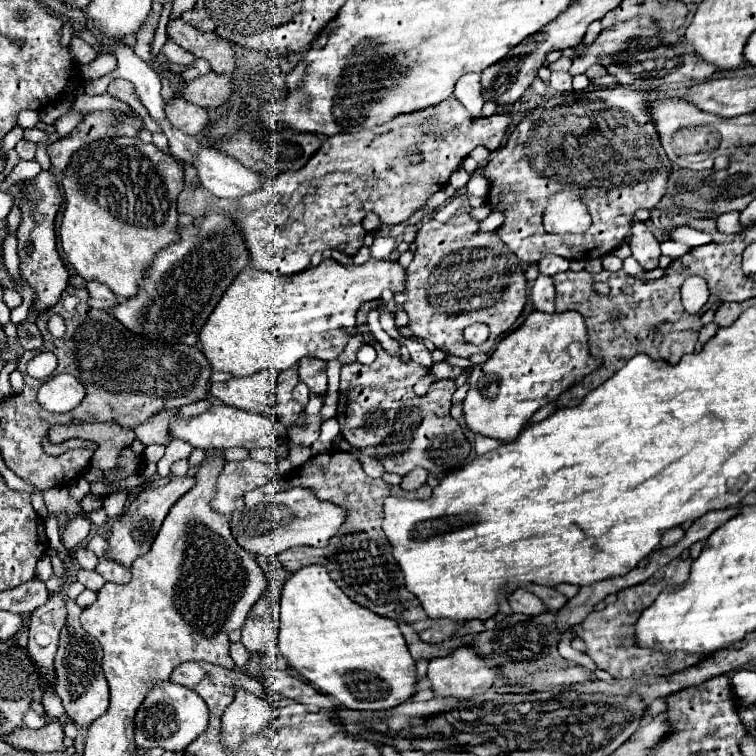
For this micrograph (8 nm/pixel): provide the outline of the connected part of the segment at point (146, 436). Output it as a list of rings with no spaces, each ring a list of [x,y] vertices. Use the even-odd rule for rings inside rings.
[[[163,410],[159,416],[153,416],[149,422],[143,422],[139,426],[137,438],[143,444],[163,444],[167,446],[171,442],[169,438],[169,424],[177,410]]]

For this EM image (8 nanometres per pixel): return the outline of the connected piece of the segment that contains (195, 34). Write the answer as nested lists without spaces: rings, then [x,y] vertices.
[[[181,18],[171,20],[167,24],[167,34],[187,52],[197,58],[205,58],[211,64],[211,70],[217,74],[231,74],[233,72],[233,44],[221,40],[215,32],[199,32],[193,26],[185,26]]]

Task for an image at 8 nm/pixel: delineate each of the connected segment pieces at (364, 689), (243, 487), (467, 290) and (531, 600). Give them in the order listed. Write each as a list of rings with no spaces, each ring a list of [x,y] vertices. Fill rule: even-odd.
[[[313,564],[293,574],[281,594],[281,620],[279,620],[279,648],[283,658],[309,682],[325,694],[333,694],[341,706],[351,710],[389,710],[409,700],[417,690],[415,660],[409,654],[407,642],[395,620],[377,616],[375,612],[355,604],[341,588],[329,578],[323,566]],[[347,672],[353,674],[353,686],[347,682]]]
[[[251,458],[241,462],[227,462],[219,480],[217,480],[217,494],[211,500],[211,506],[221,514],[231,514],[237,508],[243,508],[243,494],[265,486],[271,482],[273,470],[269,464],[255,462]]]
[[[459,214],[449,224],[437,220],[421,224],[417,254],[407,268],[405,292],[409,294],[409,302],[403,304],[411,320],[411,330],[421,330],[421,338],[429,338],[429,324],[447,324],[447,336],[439,340],[443,344],[437,346],[447,348],[453,356],[469,358],[477,352],[489,352],[497,336],[513,328],[527,304],[527,282],[519,258],[505,244],[495,242],[497,236],[479,232],[479,222],[473,220],[471,214]],[[491,244],[495,244],[495,248],[483,248]],[[475,322],[499,326],[483,346],[471,346],[463,338],[463,330]],[[421,324],[427,328],[421,328]]]
[[[521,588],[513,596],[509,596],[507,602],[513,608],[513,612],[525,614],[525,616],[539,616],[549,610],[535,594],[531,594],[529,590],[521,590]]]

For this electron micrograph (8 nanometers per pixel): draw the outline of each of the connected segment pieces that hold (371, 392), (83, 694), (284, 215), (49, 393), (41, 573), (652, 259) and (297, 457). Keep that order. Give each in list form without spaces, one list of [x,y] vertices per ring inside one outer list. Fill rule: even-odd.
[[[365,334],[363,344],[371,344],[377,350],[377,358],[373,364],[365,366],[359,362],[343,365],[340,372],[339,402],[337,406],[337,420],[341,424],[341,434],[351,446],[361,448],[363,454],[379,458],[385,466],[385,472],[395,472],[405,476],[413,468],[421,466],[431,474],[441,476],[443,472],[455,472],[463,466],[471,452],[471,444],[467,442],[461,426],[457,420],[451,418],[451,396],[457,390],[455,380],[433,380],[431,390],[425,396],[415,396],[413,392],[413,378],[427,376],[429,370],[419,364],[405,364],[401,356],[393,356],[381,348],[381,344],[371,336]]]
[[[67,600],[67,622],[59,636],[59,650],[55,656],[55,670],[57,670],[57,694],[63,700],[65,712],[69,718],[87,728],[93,718],[99,718],[107,712],[109,706],[109,686],[101,670],[103,662],[103,648],[101,644],[87,634],[79,624],[81,608],[75,604],[75,600]]]
[[[449,96],[437,106],[399,114],[371,130],[335,134],[323,142],[303,170],[297,170],[291,176],[281,174],[277,180],[261,180],[261,190],[243,196],[241,200],[217,198],[203,186],[195,188],[197,170],[185,166],[187,186],[179,194],[179,210],[193,218],[207,212],[233,214],[251,252],[249,266],[291,276],[307,270],[315,252],[339,250],[347,256],[355,256],[363,246],[365,230],[361,222],[367,212],[377,212],[381,222],[389,226],[411,218],[449,182],[453,170],[461,166],[463,158],[467,158],[473,148],[485,146],[487,150],[497,150],[505,140],[509,126],[509,112],[499,110],[493,116],[471,116],[455,96]],[[411,154],[421,154],[421,162],[411,162]],[[301,200],[311,202],[317,214],[325,212],[325,216],[315,220],[311,210],[311,216],[307,218],[305,228],[317,232],[301,232]]]
[[[59,374],[38,390],[37,400],[49,412],[71,412],[85,398],[85,386],[73,374]]]
[[[43,556],[43,558],[37,562],[37,578],[43,580],[43,582],[51,578],[51,558],[49,558],[49,556]]]
[[[633,222],[631,224],[633,230],[633,238],[629,242],[631,250],[633,250],[633,258],[641,264],[641,268],[655,270],[659,266],[659,256],[661,256],[661,248],[659,242],[655,240],[655,236],[647,230],[645,222]]]
[[[287,442],[287,446],[289,446],[289,460],[291,460],[291,464],[293,464],[295,468],[299,468],[301,464],[305,464],[305,460],[309,460],[309,456],[311,456],[311,450],[309,450],[309,448],[291,446],[289,442]]]

